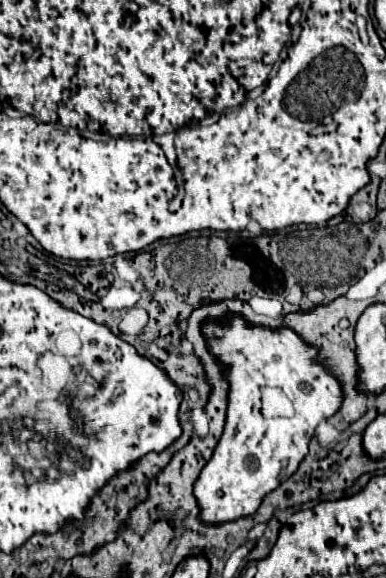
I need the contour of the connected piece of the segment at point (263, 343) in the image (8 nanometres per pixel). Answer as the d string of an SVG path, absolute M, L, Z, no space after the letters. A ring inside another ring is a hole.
M230 312L218 320L202 322L202 336L208 352L222 366L222 378L228 382L228 412L224 434L200 472L194 496L202 520L220 524L254 514L262 498L296 472L308 454L308 442L316 426L340 410L344 390L340 378L320 360L320 350L288 326L270 328L250 324L240 314ZM264 386L284 390L294 404L292 418L268 420L262 416Z

